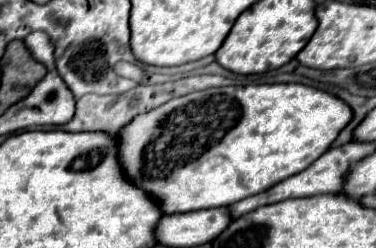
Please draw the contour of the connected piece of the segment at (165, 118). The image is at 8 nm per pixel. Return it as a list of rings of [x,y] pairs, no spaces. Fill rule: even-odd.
[[[301,83],[217,87],[171,99],[155,111],[133,119],[117,133],[121,145],[119,157],[129,179],[159,199],[167,215],[223,207],[257,195],[307,169],[331,147],[351,119],[353,109],[343,99]]]

